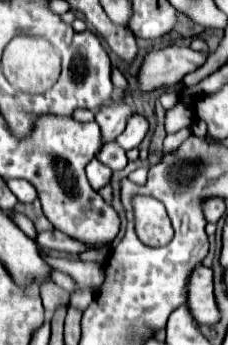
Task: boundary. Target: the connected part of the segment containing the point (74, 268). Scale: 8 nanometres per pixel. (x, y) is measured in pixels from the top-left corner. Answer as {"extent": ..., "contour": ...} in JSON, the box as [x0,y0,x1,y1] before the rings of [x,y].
{"extent":[39,247,101,311],"contour":[[[39,247],[39,255],[41,259],[53,267],[55,271],[63,271],[67,273],[73,281],[75,281],[75,291],[71,291],[71,303],[75,307],[79,307],[81,311],[91,303],[97,283],[101,281],[101,265],[95,261],[79,261],[79,259],[59,259],[59,257],[51,257],[47,255],[41,247]]]}

